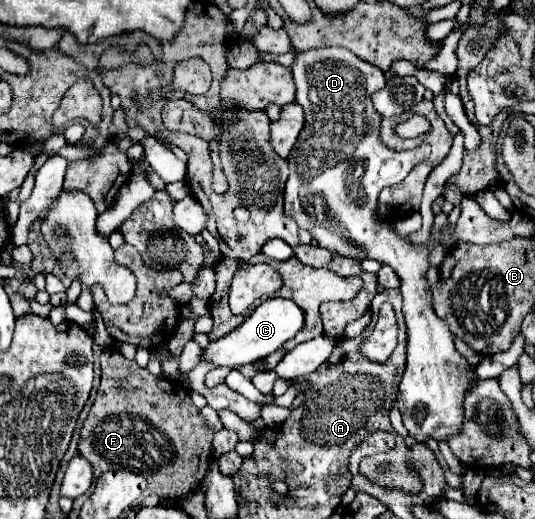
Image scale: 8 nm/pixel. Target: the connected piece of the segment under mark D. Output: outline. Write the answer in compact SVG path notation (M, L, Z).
M314 48L308 52L296 52L292 74L296 82L296 102L304 108L306 124L292 148L292 154L288 156L290 164L290 176L284 188L284 212L294 218L294 214L300 214L300 228L306 228L312 238L318 240L322 248L328 248L332 252L338 252L346 258L372 258L382 264L388 264L400 278L400 290L404 296L402 314L406 318L406 330L408 330L408 346L406 346L406 370L398 388L396 408L402 412L404 426L408 428L410 436L416 440L434 438L434 440L446 440L448 436L456 434L462 426L462 402L466 388L470 380L474 378L474 370L468 366L468 362L456 352L454 338L448 332L448 326L444 320L440 320L432 310L432 296L426 280L428 272L428 246L418 244L414 246L410 240L396 236L386 222L376 218L376 206L378 206L378 194L384 186L394 186L396 182L402 182L408 172L428 160L430 156L430 144L422 142L412 152L394 152L386 148L380 140L380 114L372 106L372 94L382 90L386 86L386 78L380 68L360 60L346 48Z

